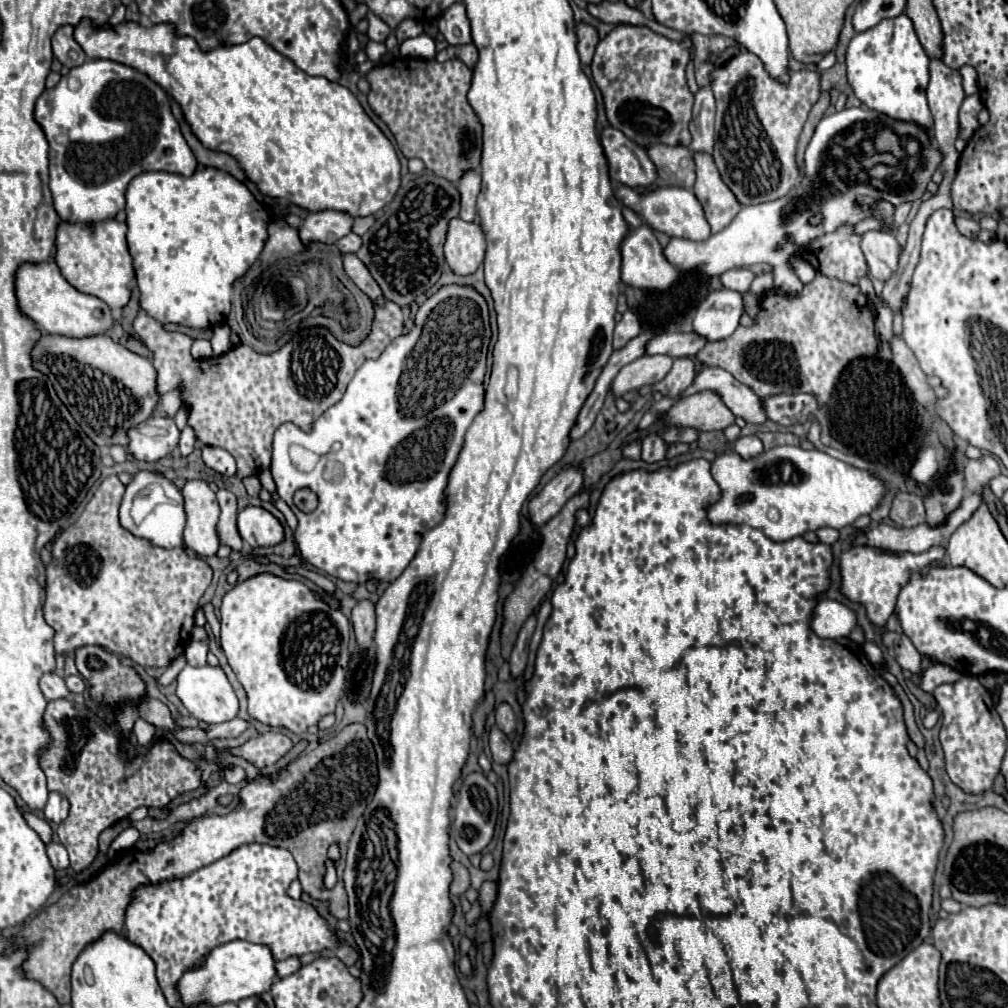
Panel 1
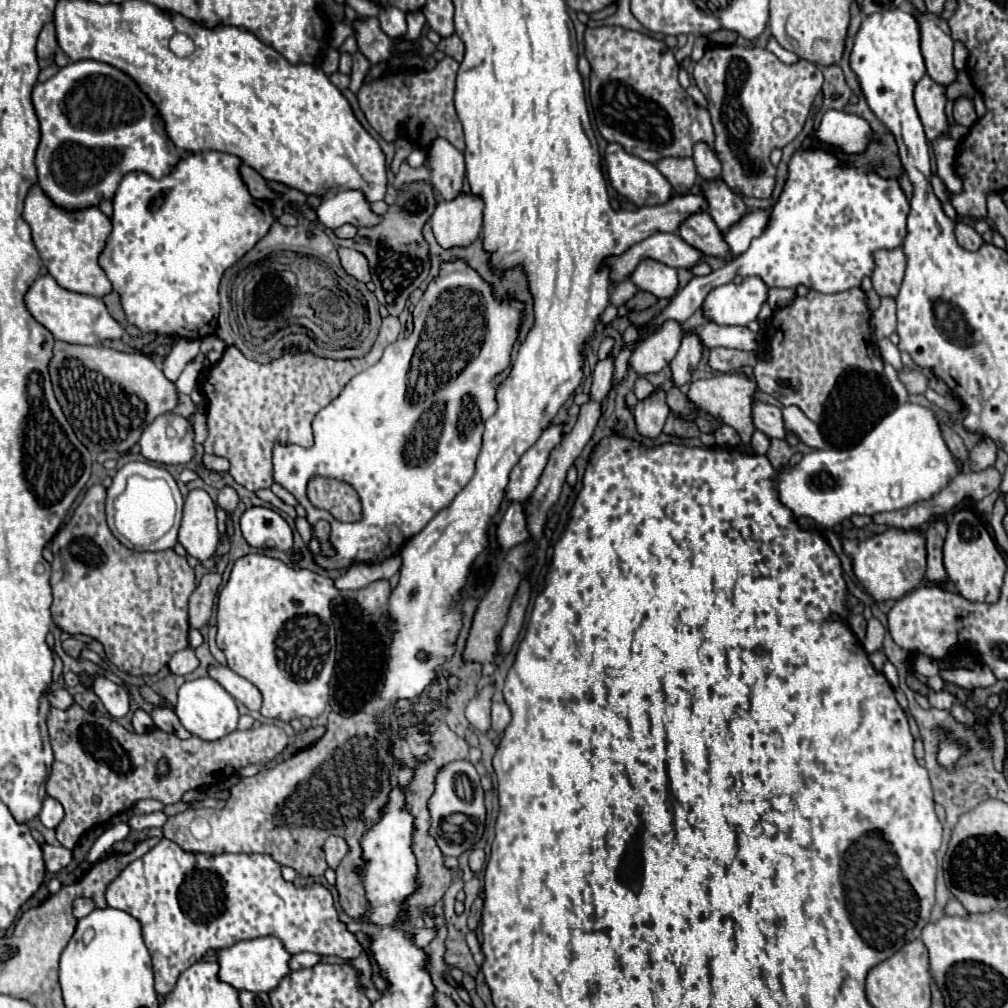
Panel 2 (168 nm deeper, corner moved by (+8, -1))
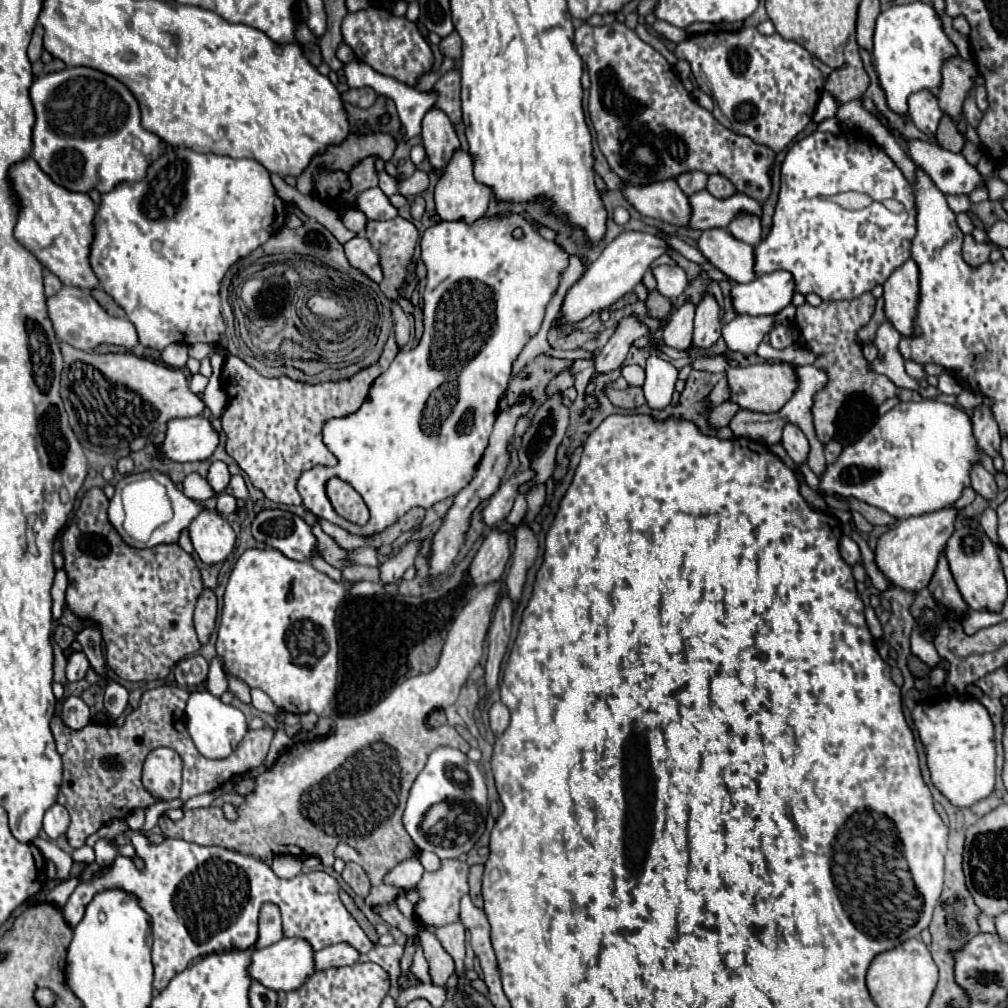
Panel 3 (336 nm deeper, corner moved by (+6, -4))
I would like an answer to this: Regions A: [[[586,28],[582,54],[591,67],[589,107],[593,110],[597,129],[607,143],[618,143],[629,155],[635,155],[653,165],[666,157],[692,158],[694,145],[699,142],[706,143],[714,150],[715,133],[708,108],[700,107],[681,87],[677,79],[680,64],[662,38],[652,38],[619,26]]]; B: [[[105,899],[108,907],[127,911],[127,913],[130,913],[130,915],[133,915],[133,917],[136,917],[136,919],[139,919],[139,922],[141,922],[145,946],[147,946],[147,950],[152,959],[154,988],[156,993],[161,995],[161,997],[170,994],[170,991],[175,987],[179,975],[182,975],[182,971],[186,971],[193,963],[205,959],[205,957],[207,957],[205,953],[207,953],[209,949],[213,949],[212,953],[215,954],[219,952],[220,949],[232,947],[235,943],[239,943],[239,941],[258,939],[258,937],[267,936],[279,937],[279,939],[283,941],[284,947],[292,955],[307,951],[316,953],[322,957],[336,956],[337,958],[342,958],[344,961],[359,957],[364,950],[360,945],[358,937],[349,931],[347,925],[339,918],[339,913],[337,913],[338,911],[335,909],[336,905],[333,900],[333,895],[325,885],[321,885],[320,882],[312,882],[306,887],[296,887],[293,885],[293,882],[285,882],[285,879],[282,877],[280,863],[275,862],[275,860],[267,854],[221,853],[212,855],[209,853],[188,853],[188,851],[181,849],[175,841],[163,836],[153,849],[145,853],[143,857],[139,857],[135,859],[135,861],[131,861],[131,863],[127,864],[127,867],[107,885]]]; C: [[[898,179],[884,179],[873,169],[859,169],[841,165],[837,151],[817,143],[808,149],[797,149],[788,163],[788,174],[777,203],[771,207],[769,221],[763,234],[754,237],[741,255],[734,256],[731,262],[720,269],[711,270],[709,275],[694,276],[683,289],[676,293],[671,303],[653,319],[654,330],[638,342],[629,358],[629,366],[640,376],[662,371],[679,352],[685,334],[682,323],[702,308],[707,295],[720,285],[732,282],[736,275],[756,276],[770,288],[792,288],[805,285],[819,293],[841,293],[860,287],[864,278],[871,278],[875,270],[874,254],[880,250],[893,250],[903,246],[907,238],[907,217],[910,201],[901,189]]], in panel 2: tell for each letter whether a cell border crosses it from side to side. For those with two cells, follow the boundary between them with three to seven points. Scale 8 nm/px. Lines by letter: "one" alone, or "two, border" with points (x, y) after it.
A: one
B: one
C: two, border (681, 324), (677, 320), (667, 319), (654, 328)

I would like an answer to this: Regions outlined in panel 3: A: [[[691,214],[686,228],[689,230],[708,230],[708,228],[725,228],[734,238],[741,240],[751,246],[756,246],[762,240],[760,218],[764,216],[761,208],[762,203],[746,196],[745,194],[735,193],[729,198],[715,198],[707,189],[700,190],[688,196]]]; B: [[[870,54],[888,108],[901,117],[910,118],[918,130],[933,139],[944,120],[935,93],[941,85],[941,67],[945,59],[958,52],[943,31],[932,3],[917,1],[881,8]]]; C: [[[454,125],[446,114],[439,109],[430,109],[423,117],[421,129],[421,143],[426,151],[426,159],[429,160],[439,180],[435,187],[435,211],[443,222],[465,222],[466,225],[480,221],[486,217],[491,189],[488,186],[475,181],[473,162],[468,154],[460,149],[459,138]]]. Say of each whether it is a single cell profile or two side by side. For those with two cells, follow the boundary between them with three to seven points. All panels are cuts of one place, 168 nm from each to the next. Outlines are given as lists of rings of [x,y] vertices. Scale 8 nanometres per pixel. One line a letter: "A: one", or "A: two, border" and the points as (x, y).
A: two, border (760, 217), (755, 213), (740, 210), (728, 222), (727, 228)
B: two, border (934, 91), (927, 88), (915, 91), (907, 99), (908, 117)
C: two, border (459, 148), (448, 161), (440, 177)

